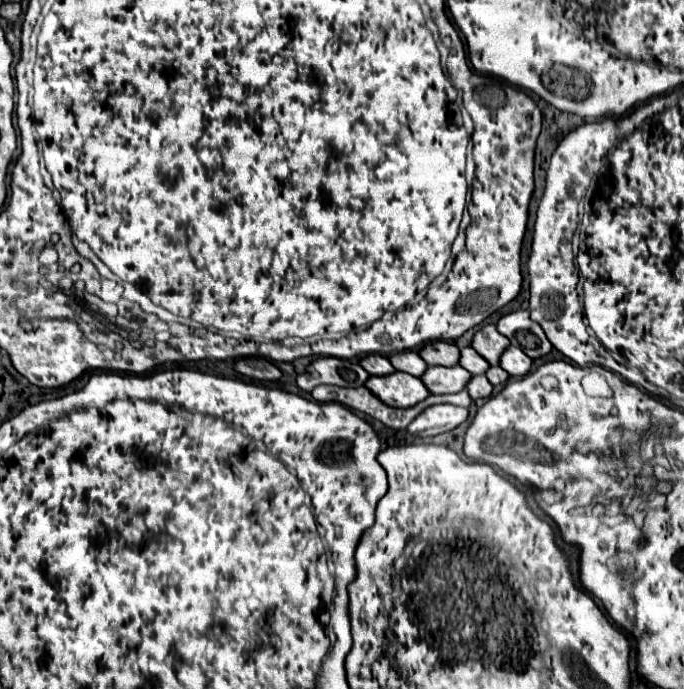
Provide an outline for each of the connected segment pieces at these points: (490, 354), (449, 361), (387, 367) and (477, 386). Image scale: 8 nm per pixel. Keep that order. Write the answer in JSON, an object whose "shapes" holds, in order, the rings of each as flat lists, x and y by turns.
{"shapes":[[[487,324,481,330,475,332,475,338,471,342,471,346,491,364,497,366,501,354,505,352,505,348,509,346,509,340,497,332,495,324]],[[429,342,419,354,429,366,455,366,459,362,459,348,453,342]],[[369,354,361,360,361,366,371,374,371,376,383,376,383,374,393,374,395,368,389,362,387,356,383,354]],[[481,374,481,376,473,376,473,378,469,380,469,384,467,384,467,392,469,392,469,396,471,396,473,400,489,398,491,392,493,392,493,386,491,386,491,382,487,380,487,376]]]}

